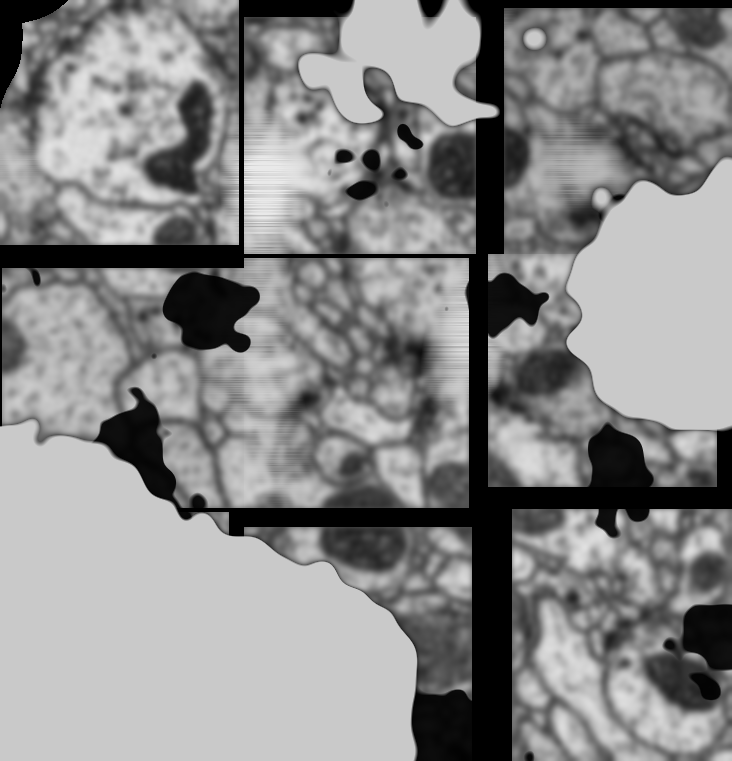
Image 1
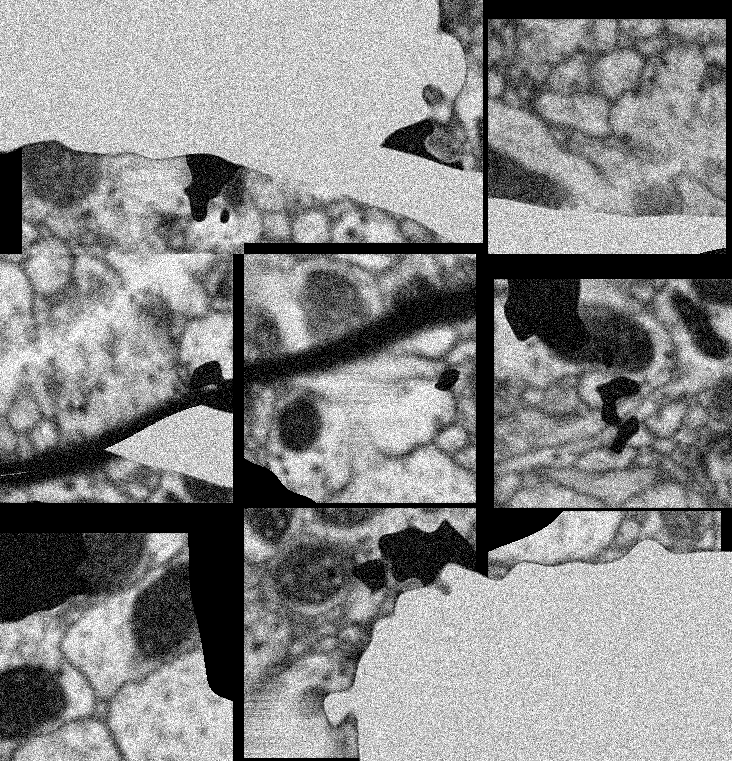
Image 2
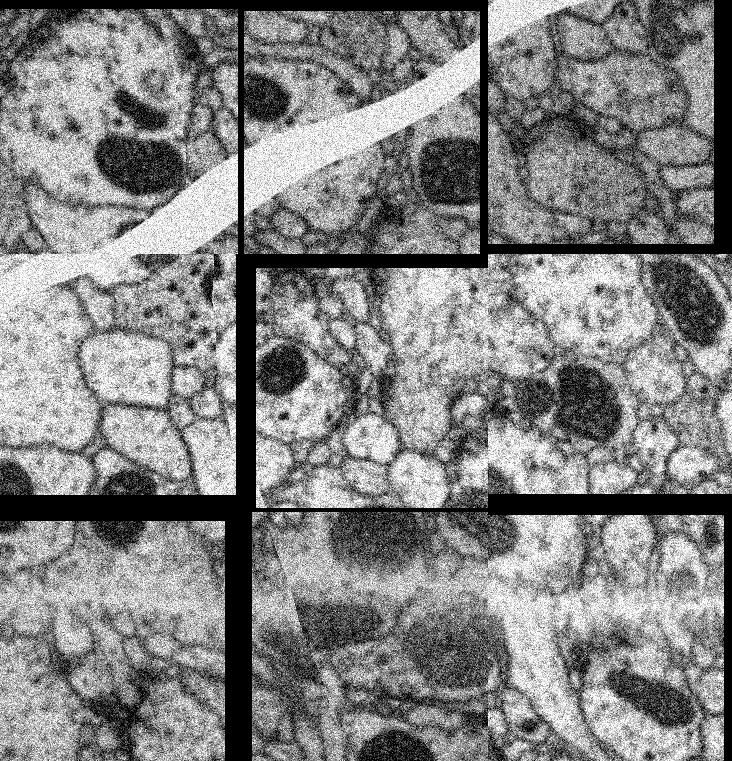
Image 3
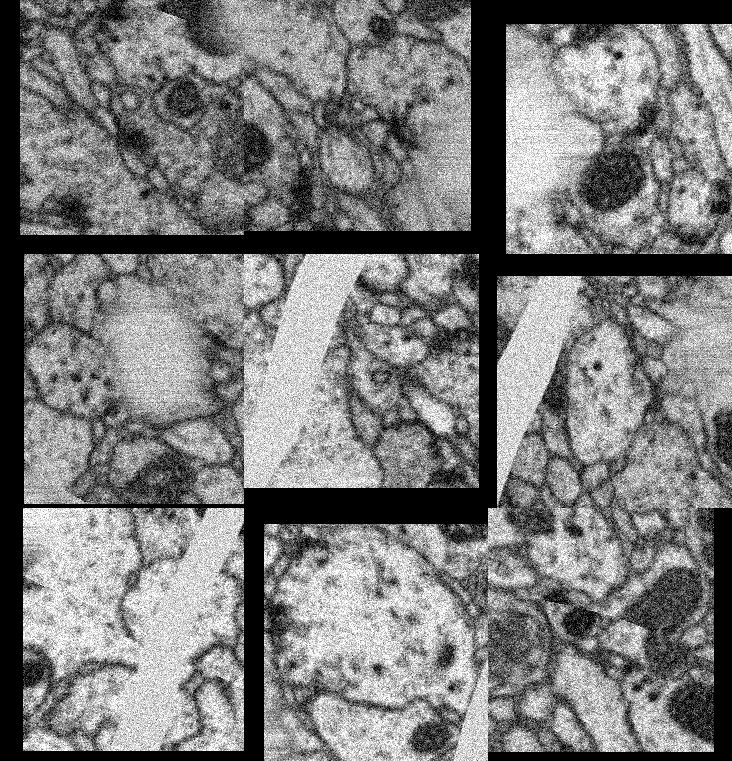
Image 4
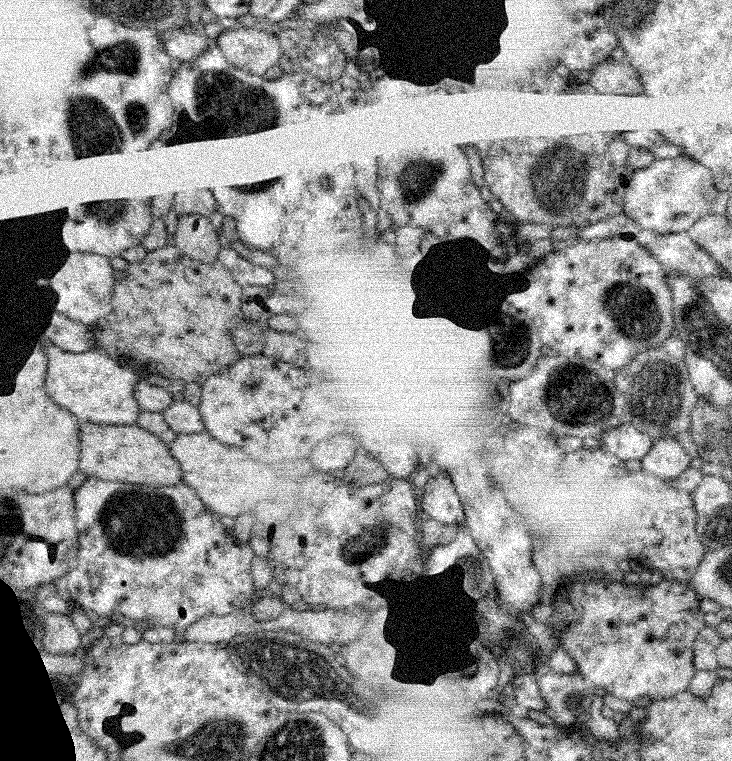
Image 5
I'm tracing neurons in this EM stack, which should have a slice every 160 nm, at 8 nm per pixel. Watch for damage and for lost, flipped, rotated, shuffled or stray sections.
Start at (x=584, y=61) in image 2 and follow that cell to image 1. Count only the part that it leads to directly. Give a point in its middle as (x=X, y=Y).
(x=341, y=460)

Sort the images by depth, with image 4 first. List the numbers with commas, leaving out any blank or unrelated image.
4, 1, 3, 5, 2

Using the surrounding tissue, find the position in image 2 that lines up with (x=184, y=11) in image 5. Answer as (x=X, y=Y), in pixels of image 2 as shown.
(x=680, y=403)

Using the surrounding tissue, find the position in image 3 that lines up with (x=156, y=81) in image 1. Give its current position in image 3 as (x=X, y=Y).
(x=131, y=79)

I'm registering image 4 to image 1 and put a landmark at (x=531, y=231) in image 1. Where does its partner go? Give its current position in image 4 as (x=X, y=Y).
(x=269, y=218)

